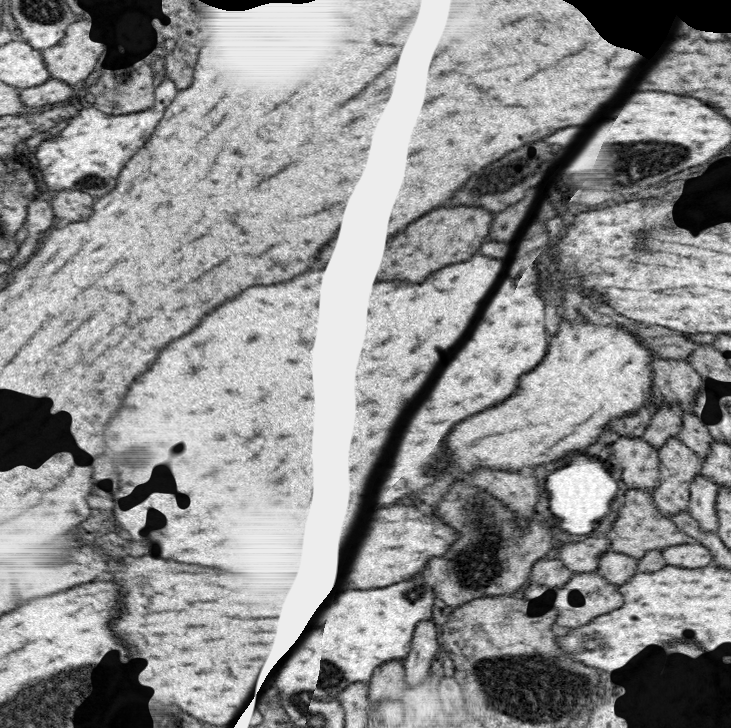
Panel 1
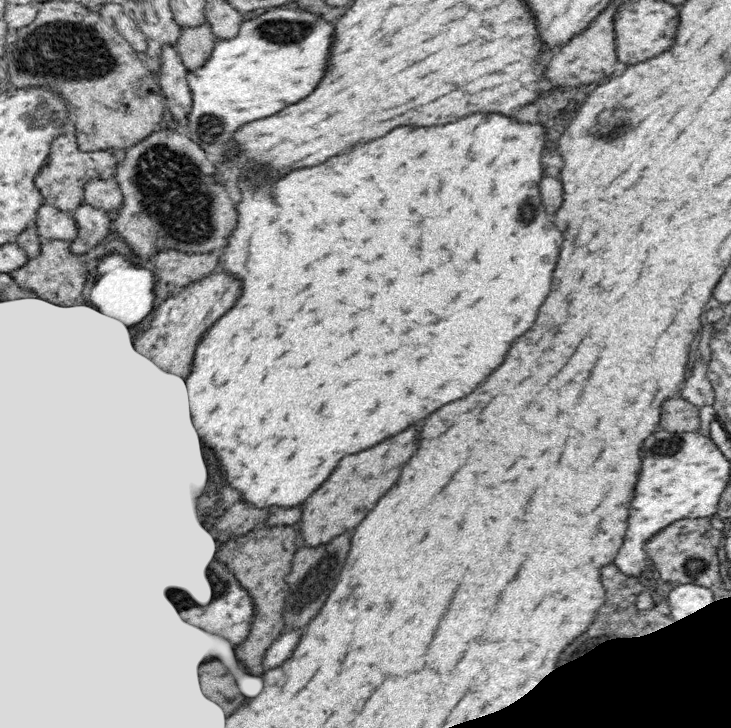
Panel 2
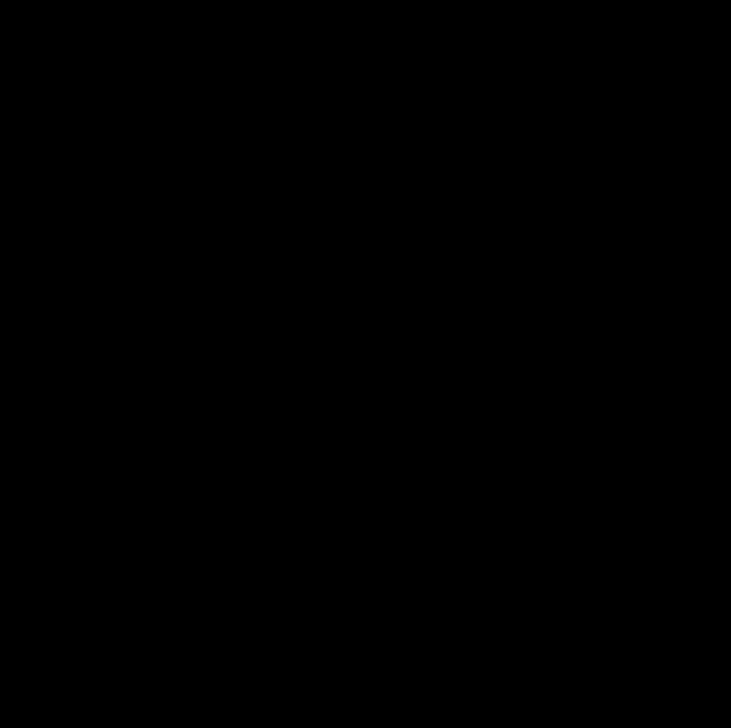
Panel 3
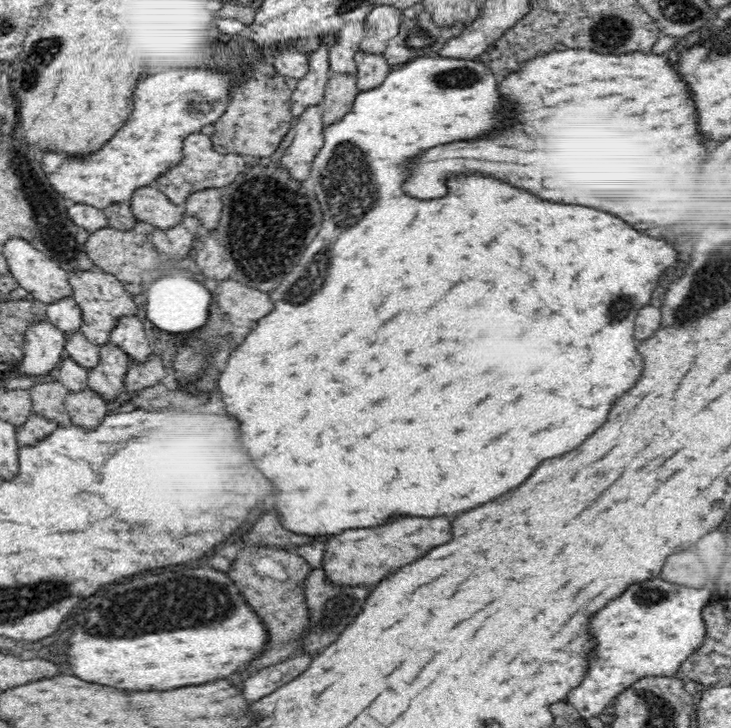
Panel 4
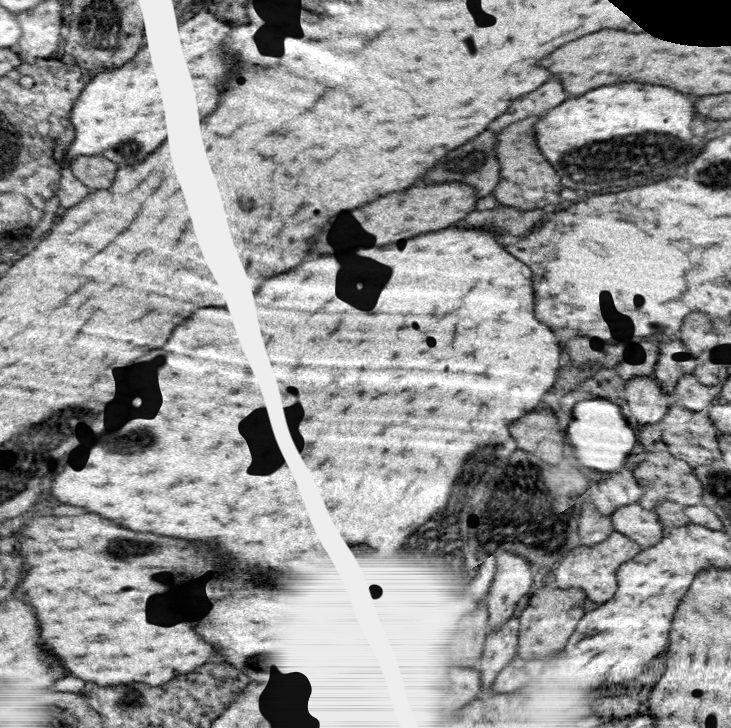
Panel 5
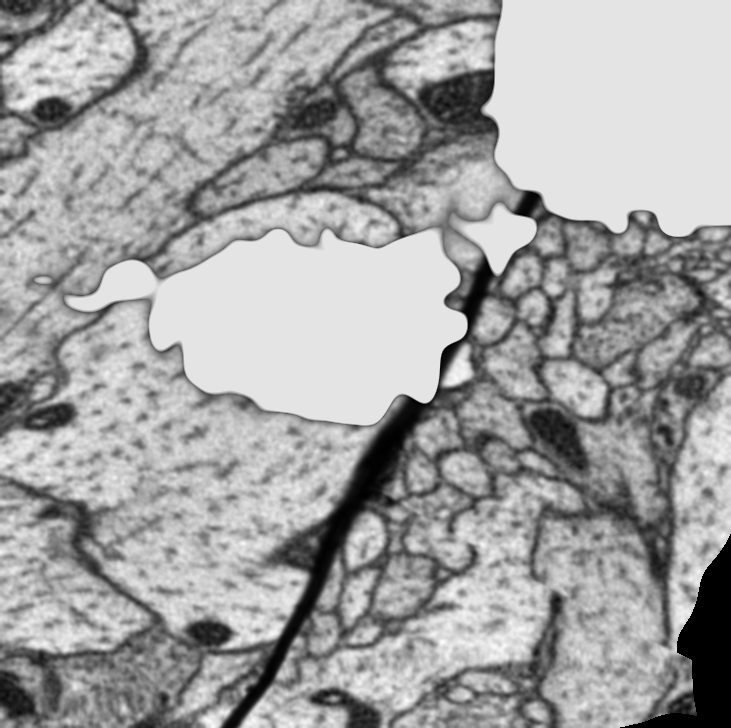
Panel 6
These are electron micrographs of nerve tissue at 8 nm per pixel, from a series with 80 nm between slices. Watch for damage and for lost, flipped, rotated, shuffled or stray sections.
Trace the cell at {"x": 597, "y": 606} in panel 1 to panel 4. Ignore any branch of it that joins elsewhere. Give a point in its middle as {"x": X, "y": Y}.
{"x": 199, "y": 167}

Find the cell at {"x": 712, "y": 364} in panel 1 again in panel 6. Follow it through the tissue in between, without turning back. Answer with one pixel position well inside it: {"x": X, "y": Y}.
{"x": 588, "y": 250}

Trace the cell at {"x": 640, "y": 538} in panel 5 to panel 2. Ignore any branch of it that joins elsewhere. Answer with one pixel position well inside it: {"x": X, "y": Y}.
{"x": 49, "y": 223}

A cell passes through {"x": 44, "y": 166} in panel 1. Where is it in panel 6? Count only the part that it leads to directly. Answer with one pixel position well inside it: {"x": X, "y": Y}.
{"x": 49, "y": 77}

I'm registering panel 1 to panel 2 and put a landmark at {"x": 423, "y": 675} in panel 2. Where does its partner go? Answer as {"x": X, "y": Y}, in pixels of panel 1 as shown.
{"x": 382, "y": 38}

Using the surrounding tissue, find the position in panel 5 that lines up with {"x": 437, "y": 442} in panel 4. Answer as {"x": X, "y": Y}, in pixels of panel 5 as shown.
{"x": 346, "y": 321}

